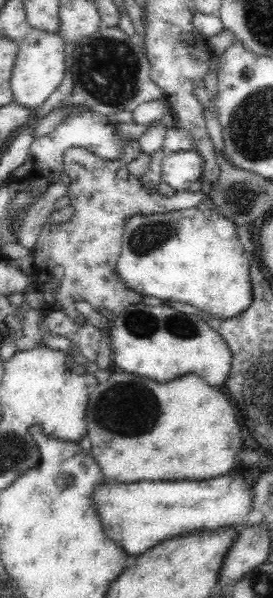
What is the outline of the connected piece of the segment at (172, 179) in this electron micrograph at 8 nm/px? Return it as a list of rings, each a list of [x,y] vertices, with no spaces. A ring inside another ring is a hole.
[[[196,149],[168,152],[161,162],[162,182],[175,192],[189,189],[203,175],[203,159]]]

